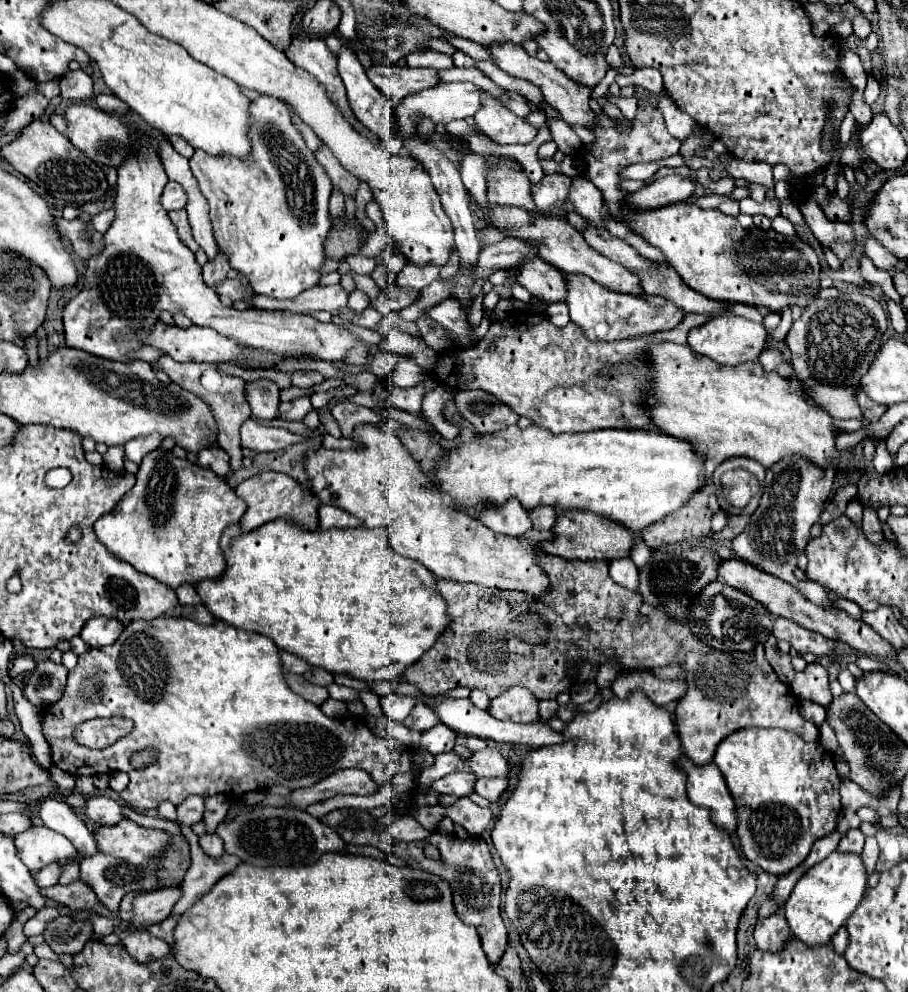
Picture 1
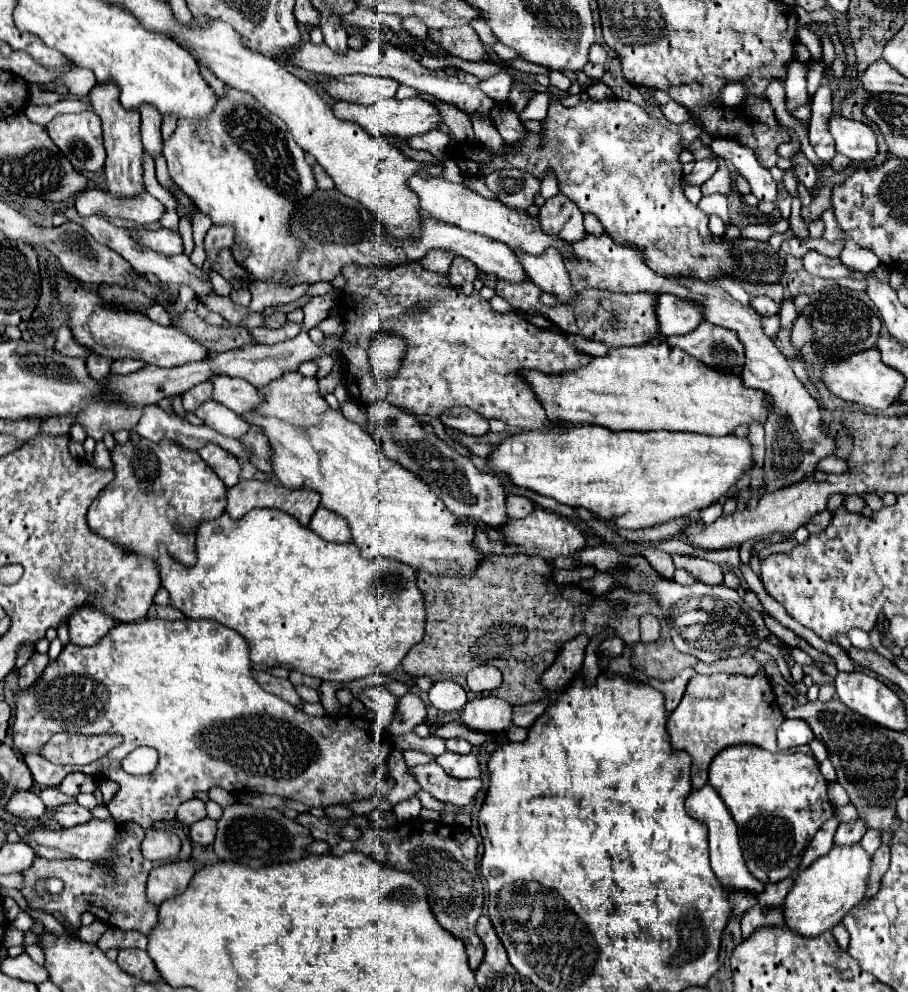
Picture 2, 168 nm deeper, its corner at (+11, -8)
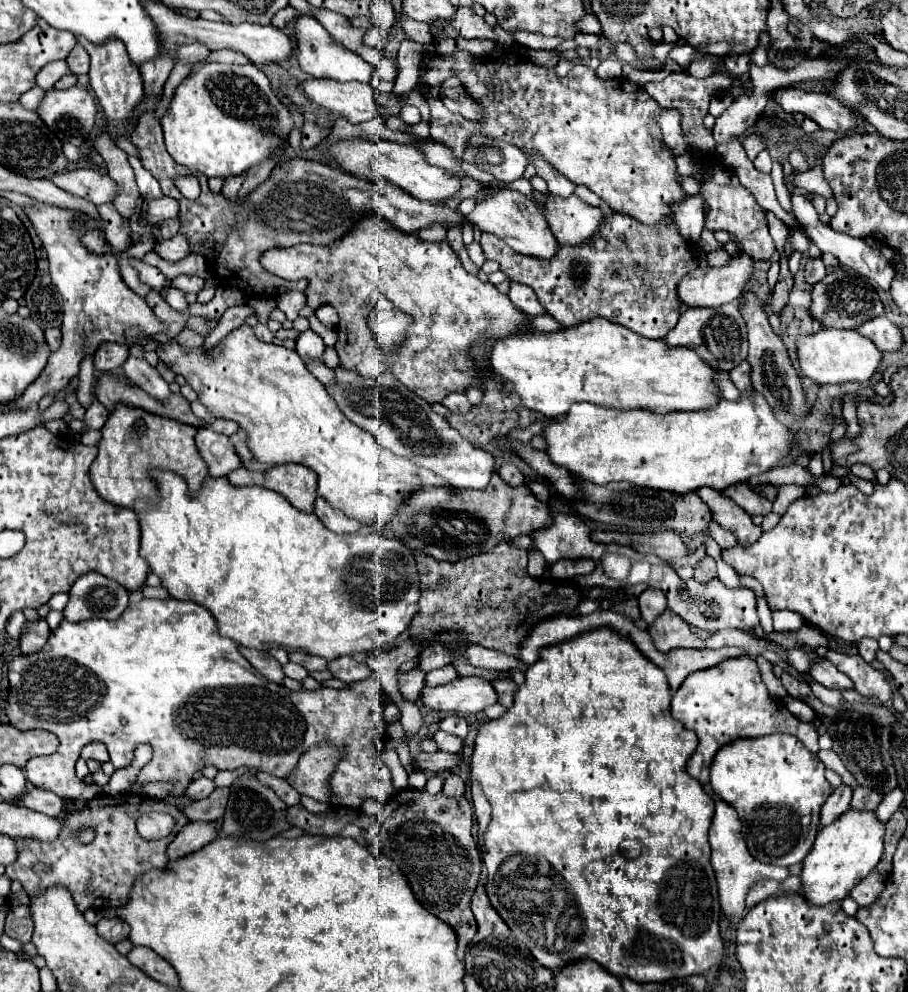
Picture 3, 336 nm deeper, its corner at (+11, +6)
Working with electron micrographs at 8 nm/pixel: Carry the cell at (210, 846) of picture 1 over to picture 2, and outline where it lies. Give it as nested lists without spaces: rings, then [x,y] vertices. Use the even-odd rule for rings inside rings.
[[[203,818],[201,822],[191,826],[191,842],[199,846],[211,846],[215,840],[215,820]]]

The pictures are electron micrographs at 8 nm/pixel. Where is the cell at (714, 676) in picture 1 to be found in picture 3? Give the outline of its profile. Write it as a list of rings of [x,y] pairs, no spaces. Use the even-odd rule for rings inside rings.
[[[751,658],[725,660],[709,670],[693,672],[685,678],[681,688],[675,692],[671,702],[671,714],[681,720],[689,730],[697,732],[699,746],[687,762],[687,772],[699,780],[703,786],[709,784],[709,766],[717,750],[737,738],[759,738],[767,734],[793,734],[807,750],[819,750],[817,728],[813,722],[799,722],[789,714],[789,710],[775,698],[769,696],[765,684],[759,678],[759,668]]]

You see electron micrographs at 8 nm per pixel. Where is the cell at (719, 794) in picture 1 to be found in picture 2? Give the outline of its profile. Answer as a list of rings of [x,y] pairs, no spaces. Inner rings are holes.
[[[705,784],[699,790],[691,790],[685,802],[685,810],[691,818],[703,822],[705,826],[709,826],[709,856],[711,856],[711,868],[715,872],[715,876],[721,880],[721,884],[725,888],[735,886],[735,888],[745,888],[745,890],[753,890],[753,892],[761,892],[763,890],[763,882],[755,880],[751,876],[751,872],[745,866],[743,860],[743,852],[739,848],[739,836],[737,836],[737,824],[731,820],[731,814],[727,812],[727,806],[723,804],[721,796],[715,792],[715,788],[711,788],[711,784]]]

